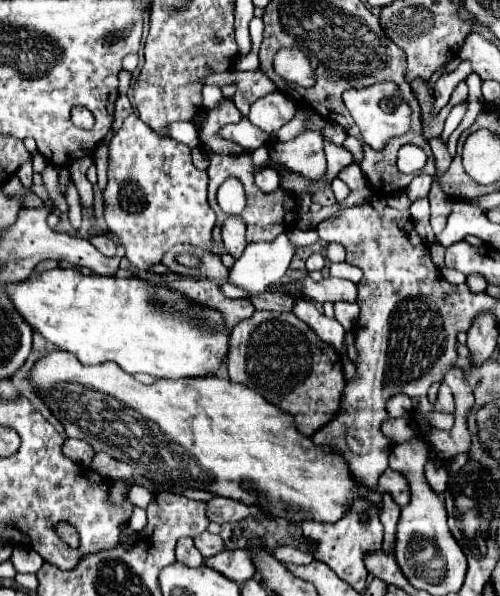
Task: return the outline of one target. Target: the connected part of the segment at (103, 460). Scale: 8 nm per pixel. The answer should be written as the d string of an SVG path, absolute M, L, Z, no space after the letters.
M103 452L95 454L91 468L93 468L97 474L101 474L101 476L105 476L105 478L111 478L111 480L129 478L129 476L135 474L135 470L133 470L131 464L119 462L119 460L115 460L115 458L111 458L109 454L103 454Z

